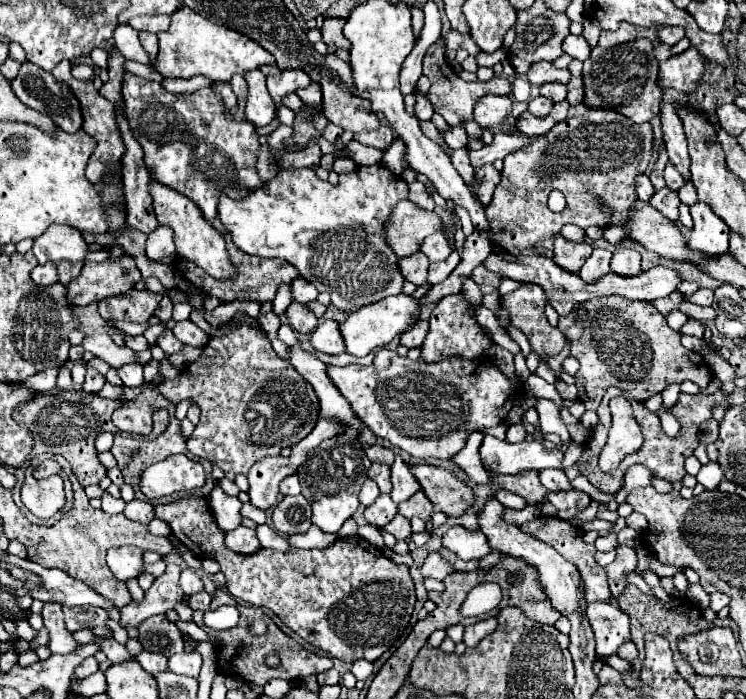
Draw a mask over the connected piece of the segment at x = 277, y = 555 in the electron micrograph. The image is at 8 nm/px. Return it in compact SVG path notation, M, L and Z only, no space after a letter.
M188 495L188 497L182 497L178 501L172 501L172 503L162 503L162 505L154 505L154 517L166 521L172 529L172 535L182 541L196 557L206 557L206 559L214 559L218 565L220 565L220 571L224 573L226 577L226 587L228 591L232 593L232 597L236 597L240 603L250 603L250 605L258 605L258 607L266 607L270 609L272 613L276 613L284 625L288 625L290 629L294 629L300 637L304 637L308 643L324 649L326 653L330 653L332 657L336 659L342 659L342 661L348 661L348 663L354 663L356 659L366 659L366 661L376 661L384 651L388 651L404 633L404 629L408 627L410 623L410 613L414 609L414 603L416 603L416 595L414 595L414 583L412 583L412 577L408 573L408 567L406 565L396 565L392 563L382 551L374 549L374 547L368 547L360 537L346 537L346 539L338 539L336 543L332 543L330 547L324 547L324 549L290 549L288 553L280 553L280 551L274 551L274 549L258 549L256 553L236 553L232 549L226 547L224 539L226 539L226 531L222 531L212 515L212 509L208 505L208 501L204 497L198 497L198 495Z

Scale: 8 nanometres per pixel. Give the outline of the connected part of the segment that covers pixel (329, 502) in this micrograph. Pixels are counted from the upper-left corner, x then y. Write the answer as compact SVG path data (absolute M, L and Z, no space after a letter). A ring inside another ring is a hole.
M346 433L336 435L332 439L322 441L316 449L312 449L298 469L302 495L312 505L312 523L320 527L324 533L338 533L342 523L354 515L360 505L358 493L362 483L366 481L366 473L372 461L364 453L364 445L358 437L348 437Z

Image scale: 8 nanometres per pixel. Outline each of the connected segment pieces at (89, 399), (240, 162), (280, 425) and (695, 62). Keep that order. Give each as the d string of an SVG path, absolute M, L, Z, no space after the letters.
M64 391L64 393L46 393L46 395L36 395L32 401L26 405L18 405L12 413L16 421L22 421L30 425L30 431L34 433L34 455L38 453L58 453L66 457L66 461L72 465L74 475L78 477L82 487L88 485L98 485L108 469L100 463L98 451L94 447L94 441L100 433L104 431L116 431L112 423L112 413L118 407L124 407L128 401L120 399L104 399L94 393L86 391Z
M124 73L122 83L122 97L124 97L124 109L128 115L130 129L136 137L136 141L144 149L144 163L150 173L150 177L190 201L194 201L204 217L208 221L218 217L218 199L220 195L228 195L234 201L240 201L242 197L248 197L260 187L266 187L266 181L260 179L256 163L258 163L258 151L260 151L260 137L256 133L256 125L250 121L236 121L228 119L224 115L224 103L222 99L210 89L198 89L196 93L186 95L172 95L166 89L162 89L160 83L148 81L130 73Z
M246 325L234 329L224 337L212 337L202 349L202 355L186 369L182 369L176 379L160 383L158 391L175 405L184 399L192 399L202 409L200 423L188 437L188 451L192 455L210 461L222 471L234 471L244 475L262 457L278 455L282 447L292 447L300 439L304 439L314 429L320 411L318 397L312 385L304 377L300 377L298 371L294 371L290 361L280 359L274 353L268 337Z
M690 47L680 55L672 55L660 63L660 85L662 89L672 87L682 93L692 93L704 75L704 57L698 49Z

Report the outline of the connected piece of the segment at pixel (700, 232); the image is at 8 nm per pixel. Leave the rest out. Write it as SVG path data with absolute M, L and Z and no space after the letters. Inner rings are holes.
M694 203L690 207L692 219L694 219L694 233L688 239L688 245L692 249L698 249L706 255L720 255L728 251L730 241L730 227L722 223L722 219L710 209L706 203Z

